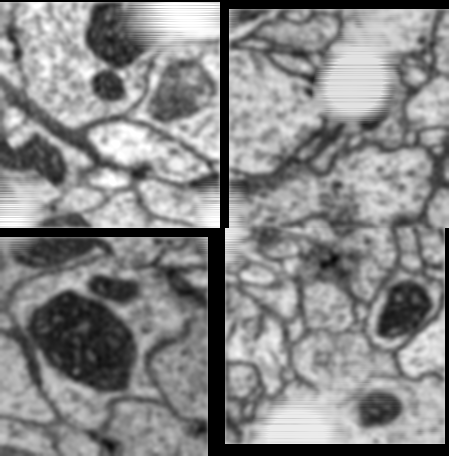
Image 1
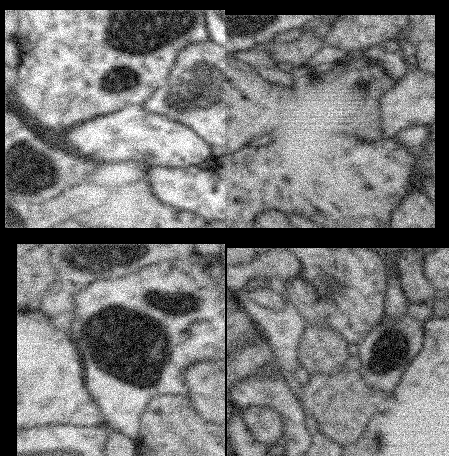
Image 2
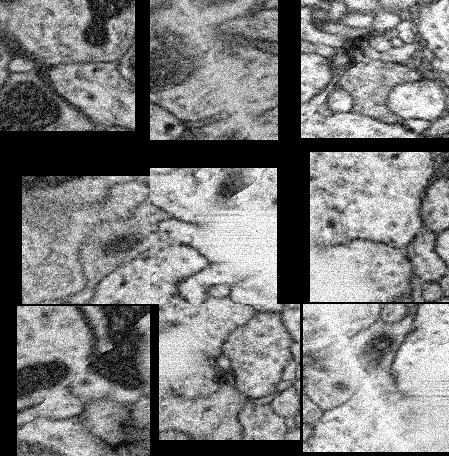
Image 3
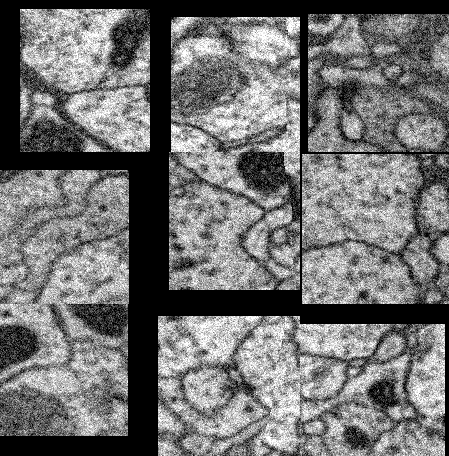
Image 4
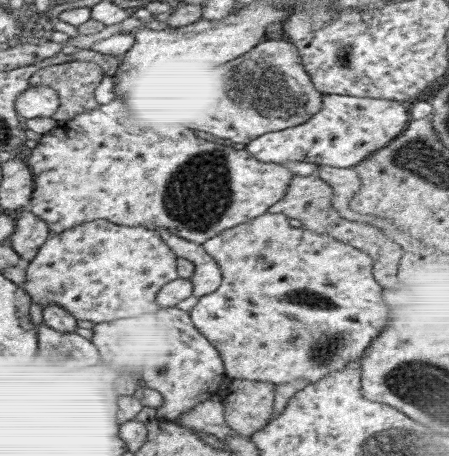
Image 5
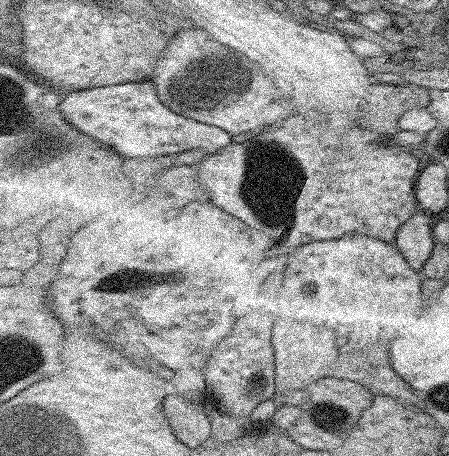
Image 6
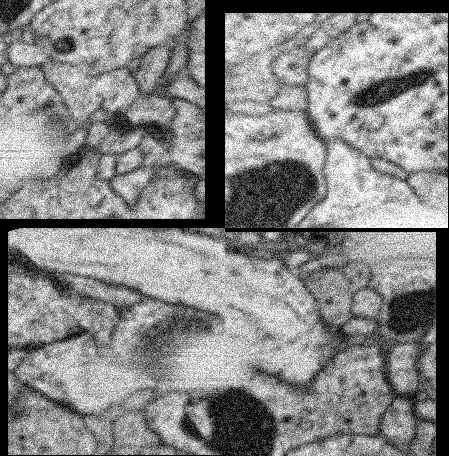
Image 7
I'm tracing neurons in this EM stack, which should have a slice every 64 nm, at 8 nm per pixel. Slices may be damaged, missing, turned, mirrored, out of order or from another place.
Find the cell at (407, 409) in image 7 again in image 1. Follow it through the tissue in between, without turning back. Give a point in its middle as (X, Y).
(433, 249)

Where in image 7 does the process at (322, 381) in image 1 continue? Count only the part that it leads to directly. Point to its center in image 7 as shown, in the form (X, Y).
(148, 118)

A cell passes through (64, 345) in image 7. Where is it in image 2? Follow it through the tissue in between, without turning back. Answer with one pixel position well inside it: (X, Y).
(127, 135)

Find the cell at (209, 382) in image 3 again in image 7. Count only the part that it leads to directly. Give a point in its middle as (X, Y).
(436, 191)

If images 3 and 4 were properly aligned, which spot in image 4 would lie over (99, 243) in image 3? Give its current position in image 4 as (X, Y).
(41, 233)

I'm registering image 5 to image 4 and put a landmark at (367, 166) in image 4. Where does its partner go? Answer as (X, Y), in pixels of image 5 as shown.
(84, 145)

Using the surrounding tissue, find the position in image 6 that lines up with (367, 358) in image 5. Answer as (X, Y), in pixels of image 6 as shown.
(61, 339)

